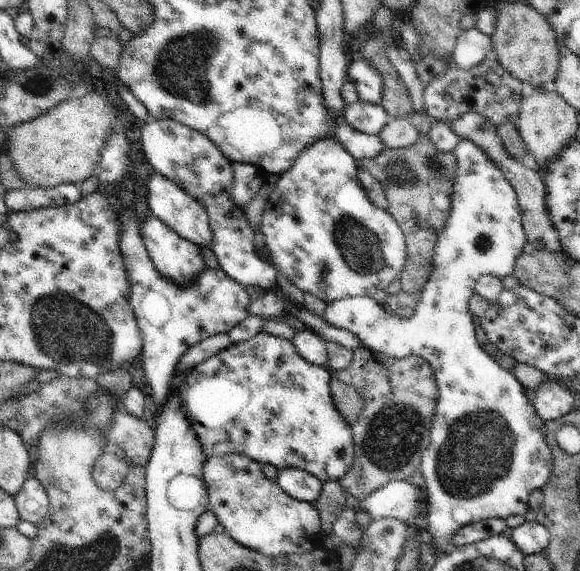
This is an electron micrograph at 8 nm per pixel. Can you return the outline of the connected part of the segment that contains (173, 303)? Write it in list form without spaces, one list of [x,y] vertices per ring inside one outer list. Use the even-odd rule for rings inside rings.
[[[120,210],[120,252],[126,262],[128,282],[130,282],[129,302],[136,316],[142,335],[142,364],[146,381],[152,388],[152,396],[157,410],[164,406],[170,396],[170,382],[182,355],[195,344],[210,336],[227,333],[248,318],[248,306],[252,301],[249,289],[222,270],[206,267],[188,286],[178,286],[176,282],[164,278],[152,264],[146,245],[141,237],[135,210]]]

